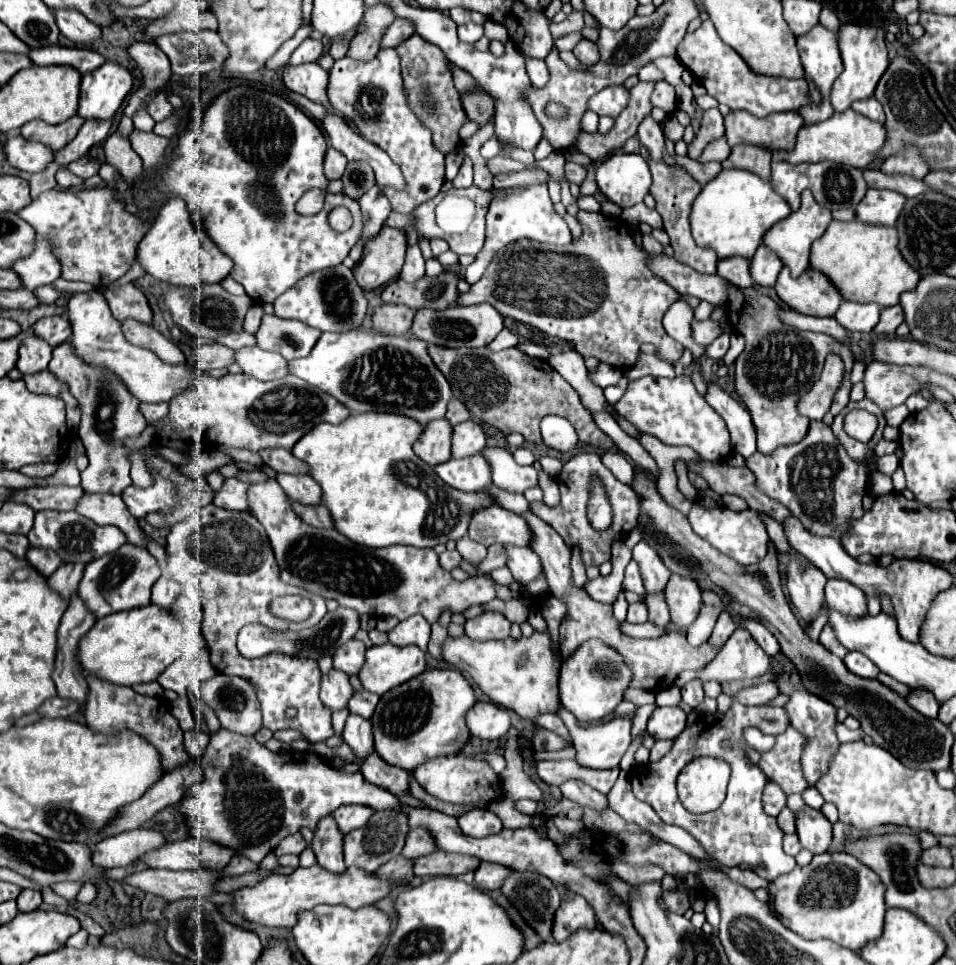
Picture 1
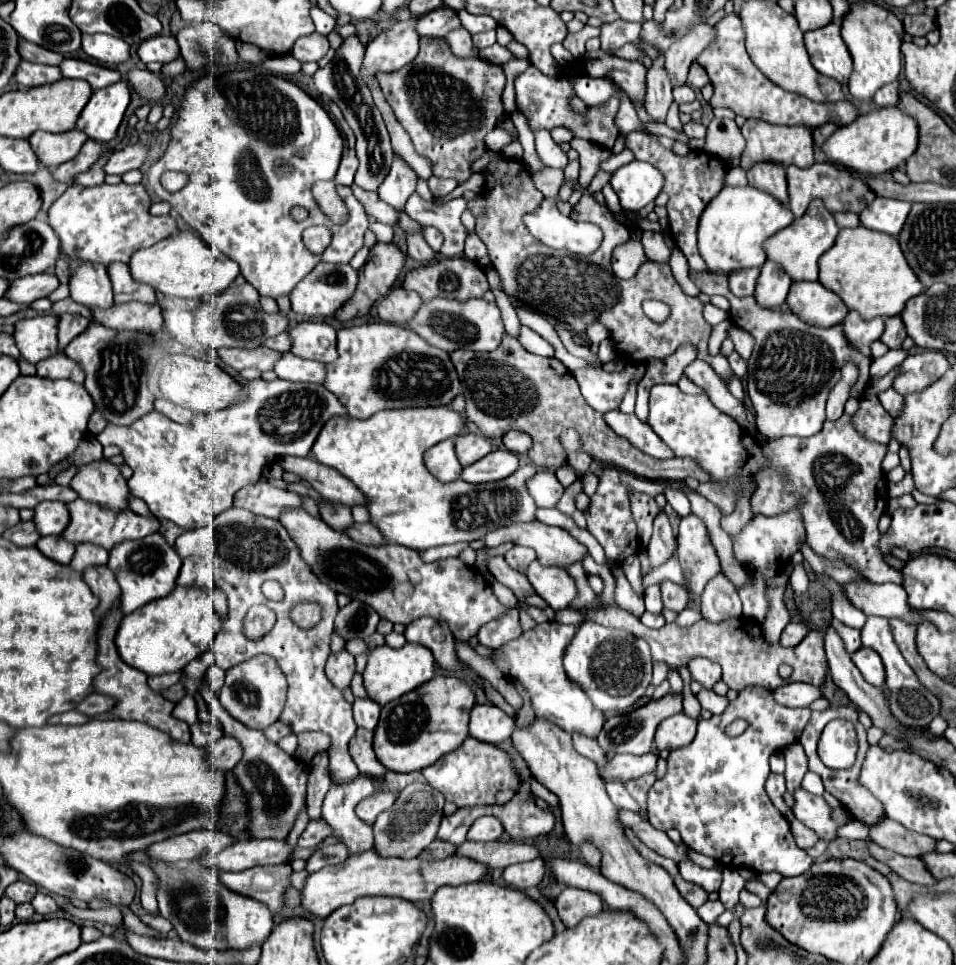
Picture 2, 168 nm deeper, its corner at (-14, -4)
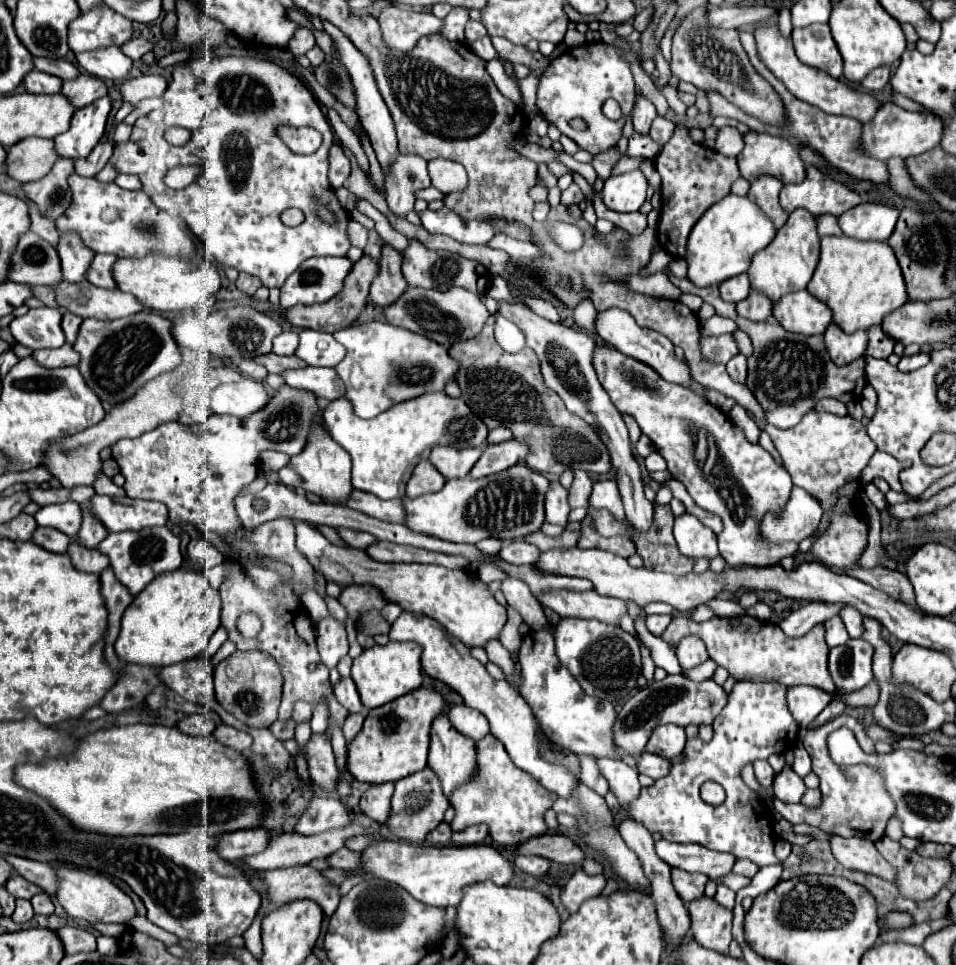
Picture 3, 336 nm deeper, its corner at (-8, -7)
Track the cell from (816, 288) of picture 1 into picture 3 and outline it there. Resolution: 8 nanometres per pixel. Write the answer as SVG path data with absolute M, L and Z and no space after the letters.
M795 291L779 299L779 303L773 307L773 317L785 327L787 331L797 331L799 335L823 335L827 325L831 323L831 311L825 303L815 299L809 291Z

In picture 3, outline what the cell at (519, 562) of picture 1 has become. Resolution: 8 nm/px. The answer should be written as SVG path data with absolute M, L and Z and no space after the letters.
M547 591L535 595L541 605L551 607L559 617L597 619L609 625L619 625L619 619L627 613L627 603L615 597L603 597L597 591Z

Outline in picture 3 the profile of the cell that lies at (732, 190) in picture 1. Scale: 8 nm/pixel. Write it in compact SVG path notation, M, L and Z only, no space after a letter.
M727 195L693 227L693 235L689 235L689 247L685 251L687 261L687 279L697 287L719 285L729 277L745 273L751 265L751 259L757 251L765 249L775 237L775 227L767 215L763 215L753 201L747 197Z

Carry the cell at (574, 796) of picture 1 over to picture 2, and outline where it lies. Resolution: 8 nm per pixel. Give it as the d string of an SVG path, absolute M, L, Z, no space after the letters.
M621 808L621 810L617 812L617 816L619 816L619 818L617 818L619 824L621 824L625 830L631 828L631 830L635 832L635 836L637 836L643 844L647 844L651 850L655 850L657 854L667 856L667 858L671 858L671 860L675 860L675 862L681 862L681 860L687 858L687 850L685 850L683 844L679 844L679 846L673 844L665 832L653 828L653 826L651 826L645 818L641 818L639 814L627 812L627 810Z

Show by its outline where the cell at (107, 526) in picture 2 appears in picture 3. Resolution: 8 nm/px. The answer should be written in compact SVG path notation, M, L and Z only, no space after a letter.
M95 495L85 507L97 515L97 519L107 527L107 531L125 531L125 529L143 529L167 523L167 507L157 501L141 501L123 505L127 497L117 499L109 495Z

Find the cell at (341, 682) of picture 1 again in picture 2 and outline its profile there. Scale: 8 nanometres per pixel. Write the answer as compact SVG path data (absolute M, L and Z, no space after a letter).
M347 650L331 654L325 666L325 674L331 680L331 684L335 684L335 688L341 688L341 692L347 690L355 674L355 658Z

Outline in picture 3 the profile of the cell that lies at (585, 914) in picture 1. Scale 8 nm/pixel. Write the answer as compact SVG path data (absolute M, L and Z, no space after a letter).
M577 869L571 873L567 885L563 887L561 901L569 909L569 913L575 913L585 899L601 895L603 887L605 887L603 875L587 875L583 869Z

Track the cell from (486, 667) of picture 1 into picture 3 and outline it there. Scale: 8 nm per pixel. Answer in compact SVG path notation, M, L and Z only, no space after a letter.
M549 631L527 633L521 643L521 673L523 685L521 695L533 707L545 735L565 749L571 749L577 755L595 755L595 757L609 757L621 759L623 751L613 743L613 723L617 719L615 705L607 699L597 699L593 695L585 695L577 679L559 663L555 655L553 635Z

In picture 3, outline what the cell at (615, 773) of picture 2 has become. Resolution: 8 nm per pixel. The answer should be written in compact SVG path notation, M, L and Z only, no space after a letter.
M643 753L637 759L637 771L643 773L643 775L649 775L653 779L665 777L669 773L669 767L671 767L671 761L669 759L659 757L659 755L653 755L653 753Z

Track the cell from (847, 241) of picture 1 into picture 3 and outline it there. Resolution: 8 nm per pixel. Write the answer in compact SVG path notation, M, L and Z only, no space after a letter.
M845 235L821 237L819 263L807 285L807 291L833 311L833 323L837 323L845 333L881 325L885 315L909 301L901 267L889 243L859 241Z

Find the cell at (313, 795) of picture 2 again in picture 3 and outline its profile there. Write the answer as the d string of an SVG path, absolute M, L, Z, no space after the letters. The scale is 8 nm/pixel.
M322 700L314 709L313 717L310 722L313 733L323 733L328 726L328 708L324 700Z

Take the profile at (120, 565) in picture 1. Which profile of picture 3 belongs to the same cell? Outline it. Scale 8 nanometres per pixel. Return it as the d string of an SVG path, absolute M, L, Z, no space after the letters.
M167 527L109 533L101 541L101 547L97 549L101 549L109 557L117 579L129 589L131 595L137 595L139 591L143 591L143 587L149 585L155 575L165 571L175 571L183 563L183 555L179 551L179 537L175 537Z

